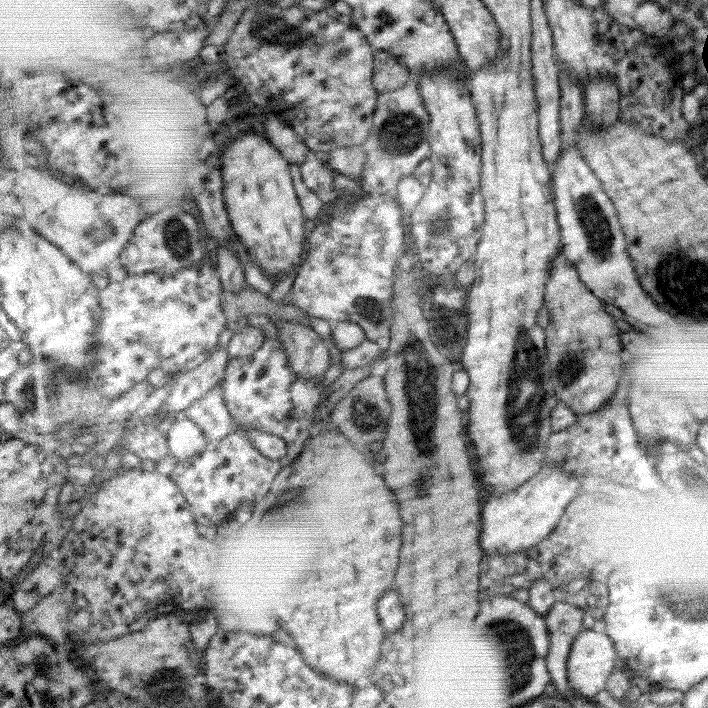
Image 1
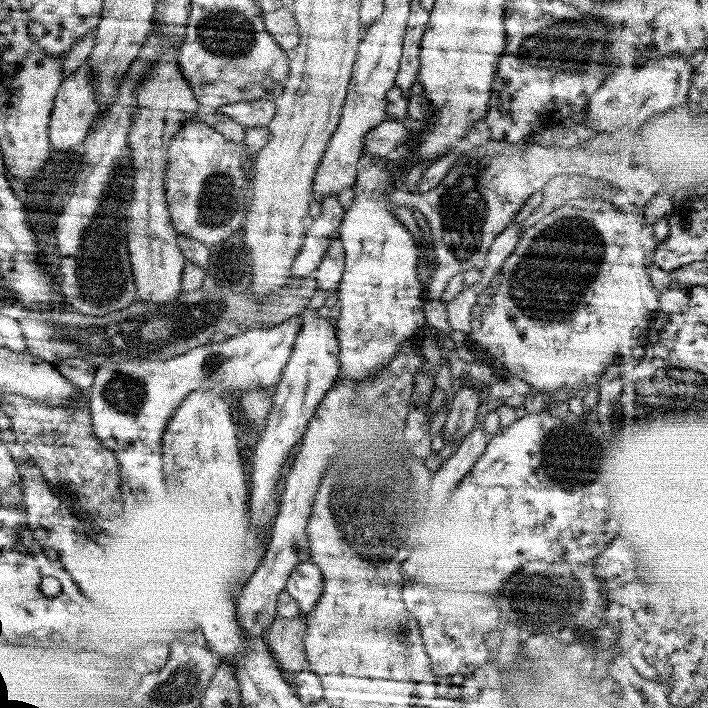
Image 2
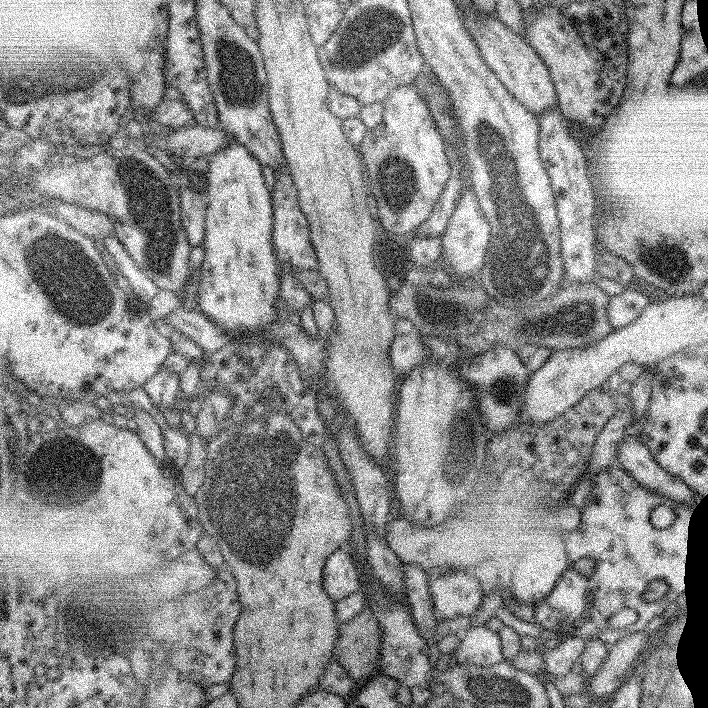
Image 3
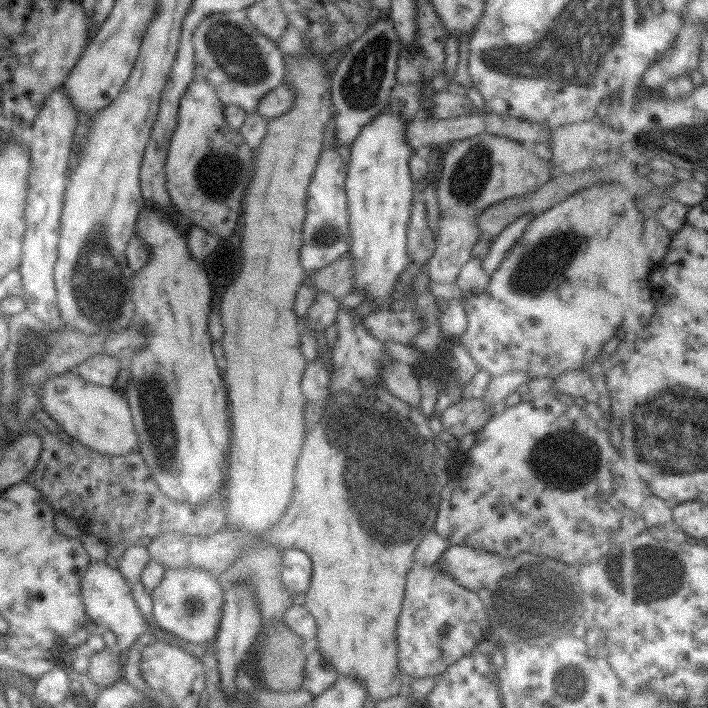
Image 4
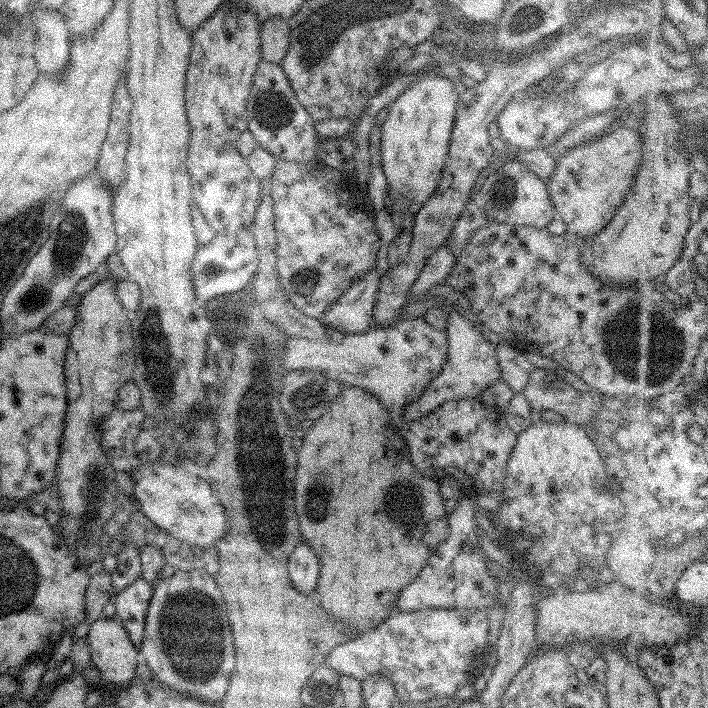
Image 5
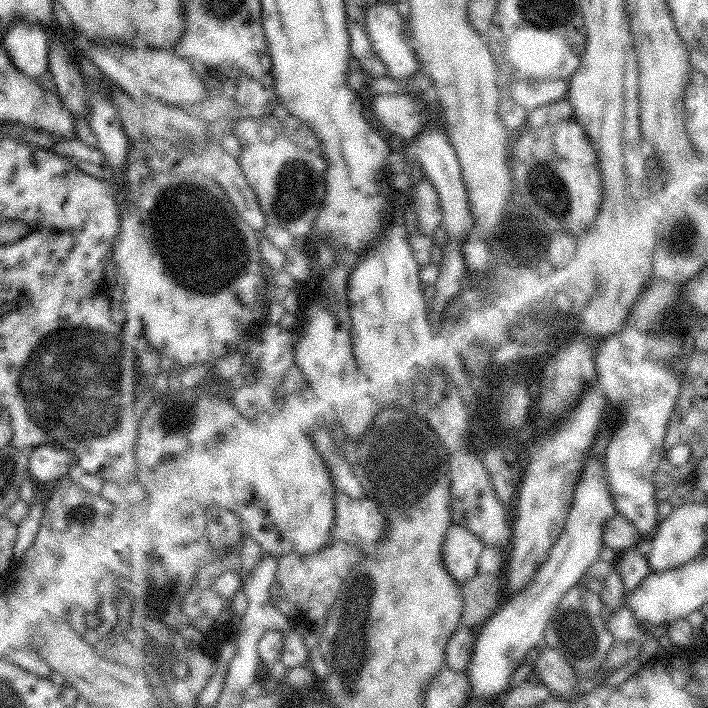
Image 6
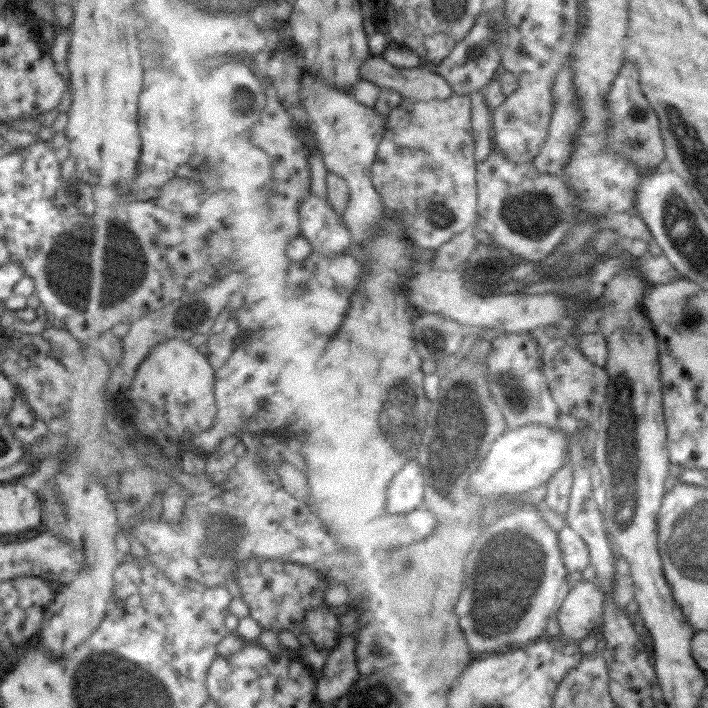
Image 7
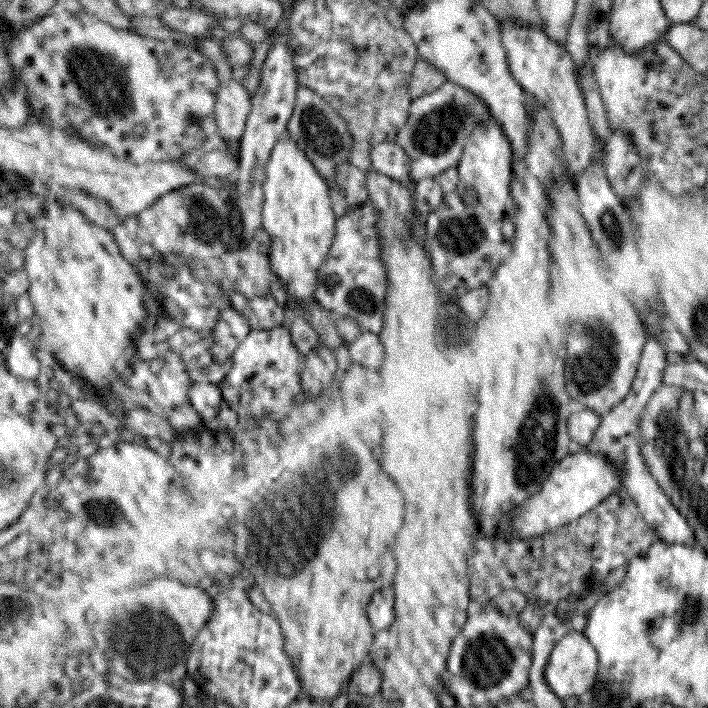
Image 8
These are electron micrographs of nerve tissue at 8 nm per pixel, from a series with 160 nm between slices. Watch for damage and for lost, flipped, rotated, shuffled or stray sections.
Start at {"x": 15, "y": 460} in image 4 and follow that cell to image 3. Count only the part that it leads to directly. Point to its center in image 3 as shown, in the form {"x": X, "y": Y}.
{"x": 636, "y": 457}

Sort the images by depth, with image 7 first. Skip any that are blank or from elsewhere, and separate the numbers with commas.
7, 5, 1, 8, 4, 3, 2, 6

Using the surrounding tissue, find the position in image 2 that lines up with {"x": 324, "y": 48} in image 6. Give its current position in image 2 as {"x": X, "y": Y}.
{"x": 445, "y": 80}

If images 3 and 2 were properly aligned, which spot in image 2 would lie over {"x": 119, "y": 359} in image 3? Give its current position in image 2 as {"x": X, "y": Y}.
{"x": 505, "y": 347}

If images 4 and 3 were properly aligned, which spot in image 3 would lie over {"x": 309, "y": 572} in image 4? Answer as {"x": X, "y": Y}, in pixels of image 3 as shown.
{"x": 330, "y": 570}

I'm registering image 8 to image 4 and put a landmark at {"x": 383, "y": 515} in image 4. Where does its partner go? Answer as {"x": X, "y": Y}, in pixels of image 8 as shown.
{"x": 298, "y": 561}

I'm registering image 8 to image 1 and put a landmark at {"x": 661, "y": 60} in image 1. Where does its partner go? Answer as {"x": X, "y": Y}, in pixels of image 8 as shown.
{"x": 703, "y": 97}

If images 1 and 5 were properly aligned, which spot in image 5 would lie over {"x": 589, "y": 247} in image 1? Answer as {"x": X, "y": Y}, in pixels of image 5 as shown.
{"x": 88, "y": 229}

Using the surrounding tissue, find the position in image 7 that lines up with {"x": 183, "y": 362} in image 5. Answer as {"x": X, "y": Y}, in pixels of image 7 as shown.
{"x": 544, "y": 309}

